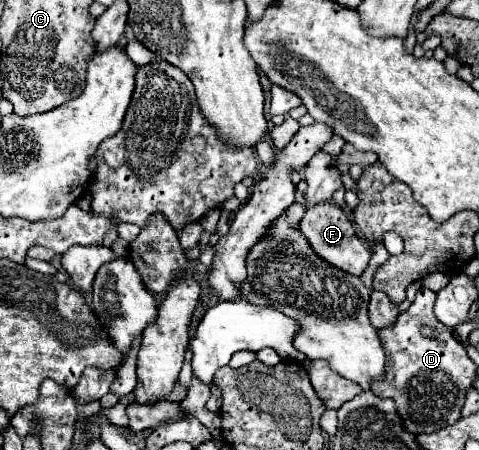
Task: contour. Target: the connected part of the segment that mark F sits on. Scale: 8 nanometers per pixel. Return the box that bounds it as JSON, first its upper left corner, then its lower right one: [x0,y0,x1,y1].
[301,201,371,275]

